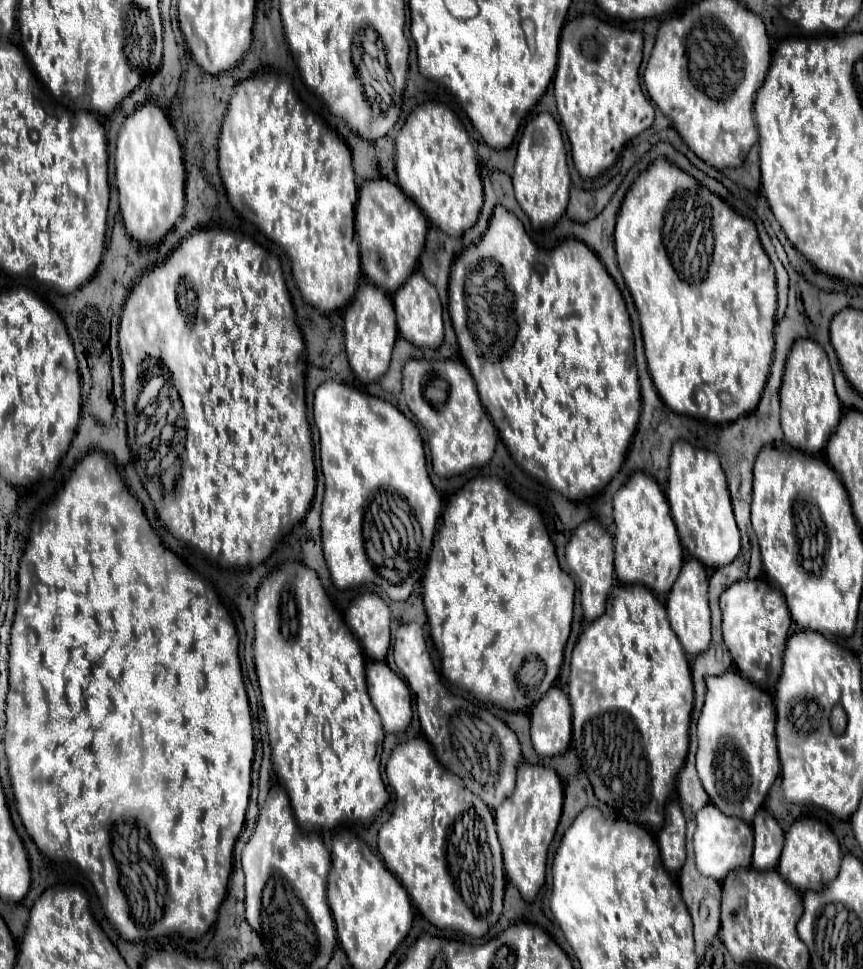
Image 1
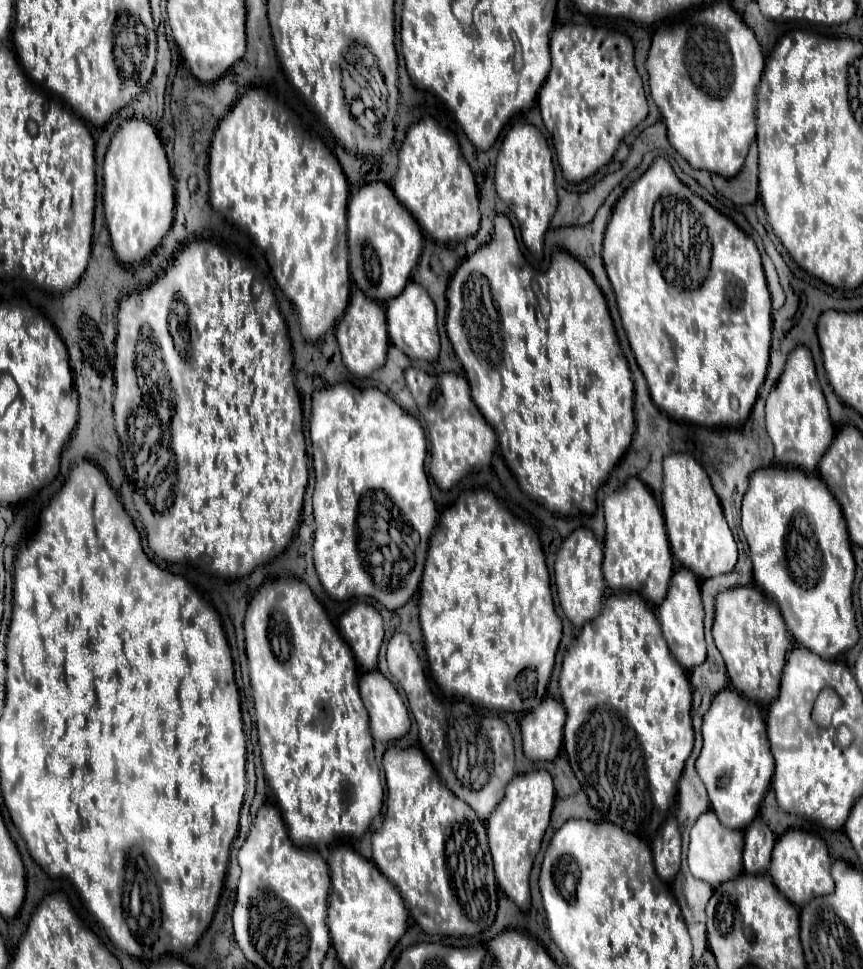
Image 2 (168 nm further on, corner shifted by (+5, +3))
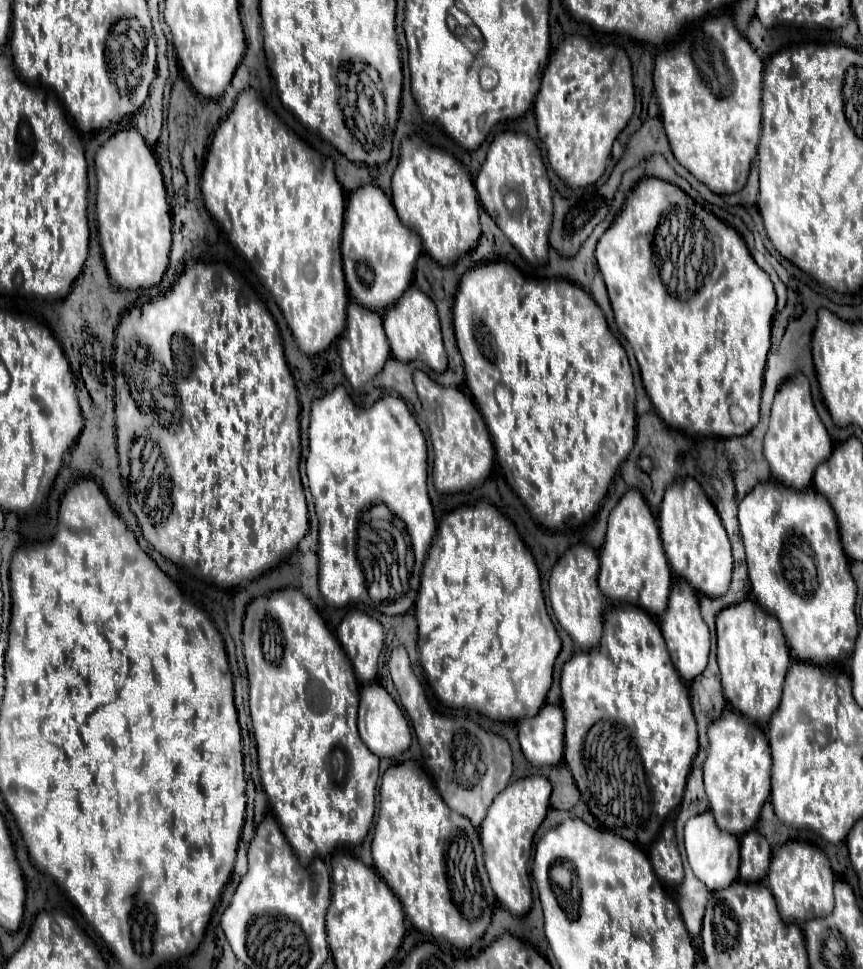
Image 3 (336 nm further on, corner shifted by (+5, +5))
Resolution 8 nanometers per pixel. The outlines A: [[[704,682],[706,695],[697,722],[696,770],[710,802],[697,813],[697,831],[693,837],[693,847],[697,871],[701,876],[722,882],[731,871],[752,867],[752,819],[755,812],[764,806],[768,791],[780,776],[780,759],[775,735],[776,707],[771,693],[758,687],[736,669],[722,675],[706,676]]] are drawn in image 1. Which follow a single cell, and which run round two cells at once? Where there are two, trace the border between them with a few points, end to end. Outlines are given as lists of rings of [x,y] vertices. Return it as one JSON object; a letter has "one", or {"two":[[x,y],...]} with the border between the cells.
{"A":{"two":[[710,802],[724,814],[741,818],[750,824]]}}

